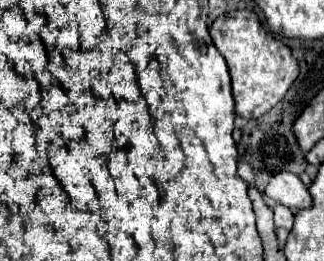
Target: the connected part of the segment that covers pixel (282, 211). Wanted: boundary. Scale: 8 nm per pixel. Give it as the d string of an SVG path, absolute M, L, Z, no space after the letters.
M277 205L275 209L273 209L273 213L275 213L275 225L277 227L285 227L287 231L293 227L293 211L291 209L287 209L287 207L283 207L283 205Z

